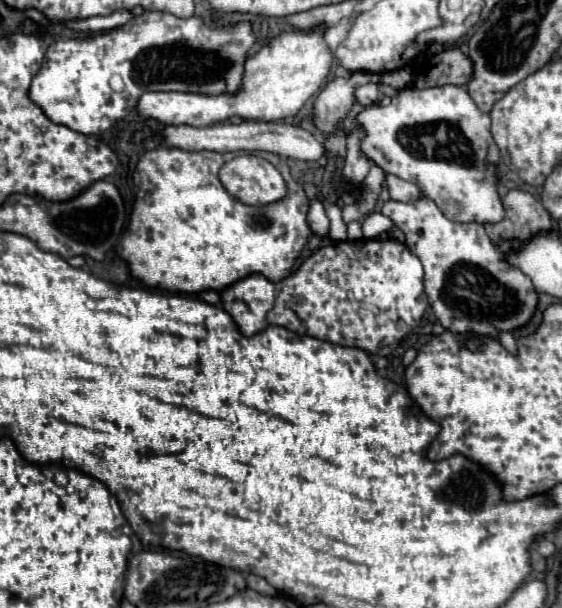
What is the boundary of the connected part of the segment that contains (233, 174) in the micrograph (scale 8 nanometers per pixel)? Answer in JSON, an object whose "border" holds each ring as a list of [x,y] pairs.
{"border":[[[241,155],[219,171],[225,189],[247,205],[267,205],[285,197],[287,187],[281,173],[265,159]]]}

